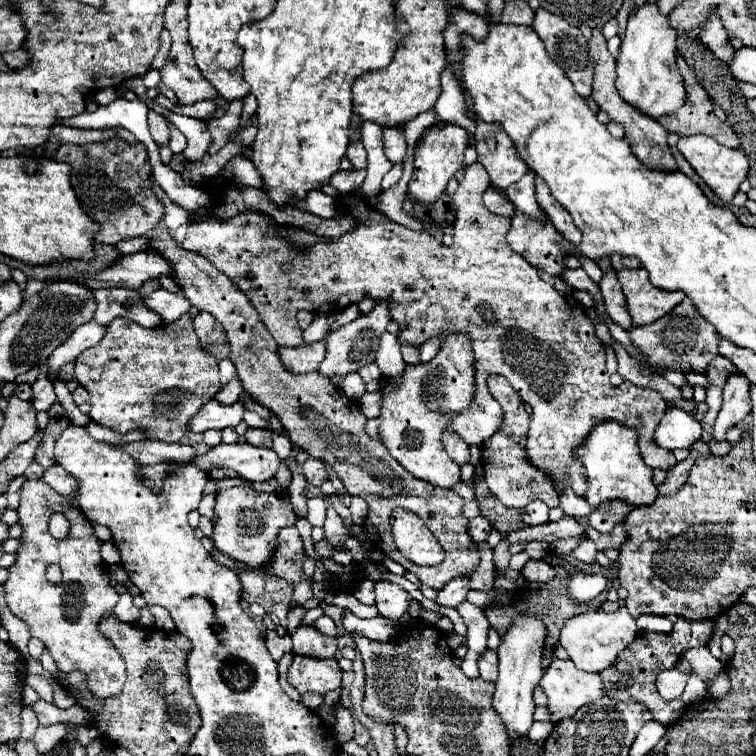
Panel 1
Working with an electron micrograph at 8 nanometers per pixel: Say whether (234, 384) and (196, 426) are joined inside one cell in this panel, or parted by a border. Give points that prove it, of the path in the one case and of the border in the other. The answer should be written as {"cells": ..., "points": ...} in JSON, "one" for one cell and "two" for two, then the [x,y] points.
{"cells":"two","points":[[215,398],[217,401],[220,401],[225,405],[232,405],[233,403],[235,403],[235,401],[240,400]]}

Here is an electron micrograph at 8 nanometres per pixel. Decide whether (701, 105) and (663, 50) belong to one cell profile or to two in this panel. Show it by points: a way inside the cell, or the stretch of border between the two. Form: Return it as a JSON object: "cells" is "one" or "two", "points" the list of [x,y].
{"cells":"two","points":[[657,120],[663,115],[675,114],[686,101],[683,78],[676,64],[677,55]]}

